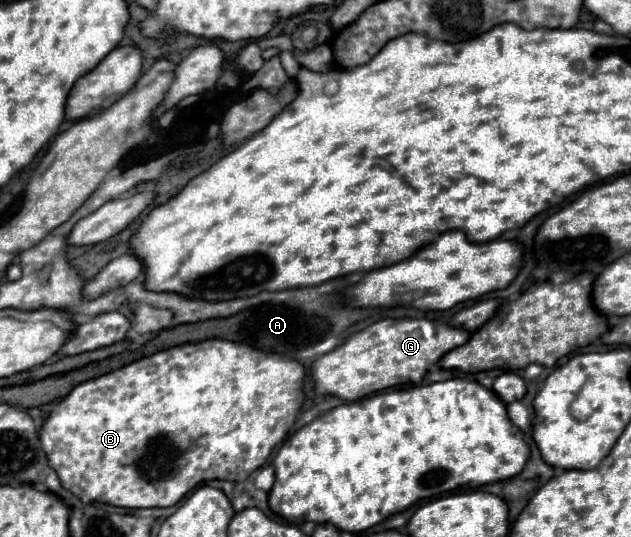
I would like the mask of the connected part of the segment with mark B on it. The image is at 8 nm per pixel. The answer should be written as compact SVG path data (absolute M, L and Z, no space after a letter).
M210 338L198 344L180 344L162 352L156 352L148 358L140 358L120 370L110 374L86 380L78 384L64 400L60 400L54 410L50 412L46 424L40 430L42 448L50 460L50 466L56 470L62 486L76 494L84 504L88 502L106 502L120 508L166 508L176 506L188 492L192 492L198 484L208 480L230 480L230 482L244 482L254 470L264 466L274 446L282 444L298 420L302 410L302 402L306 400L304 392L306 384L306 368L292 358L284 358L276 352L258 350L246 342L230 342L222 338Z

